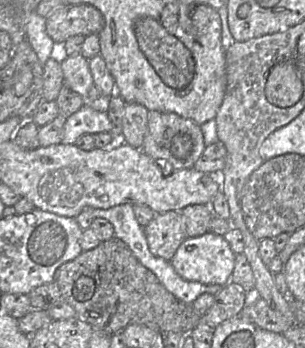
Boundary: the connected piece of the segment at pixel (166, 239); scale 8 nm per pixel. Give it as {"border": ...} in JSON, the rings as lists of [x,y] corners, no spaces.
{"border":[[[179,211],[157,214],[144,227],[150,252],[157,257],[170,261],[178,247],[187,238],[186,224]]]}

